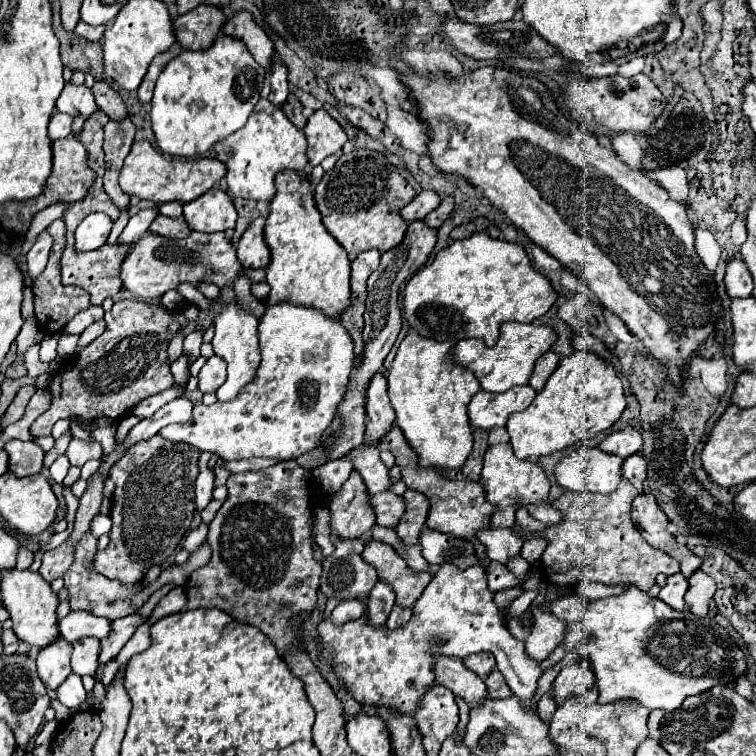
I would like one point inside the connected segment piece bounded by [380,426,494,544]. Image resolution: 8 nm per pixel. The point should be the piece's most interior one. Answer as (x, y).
(459, 508)

